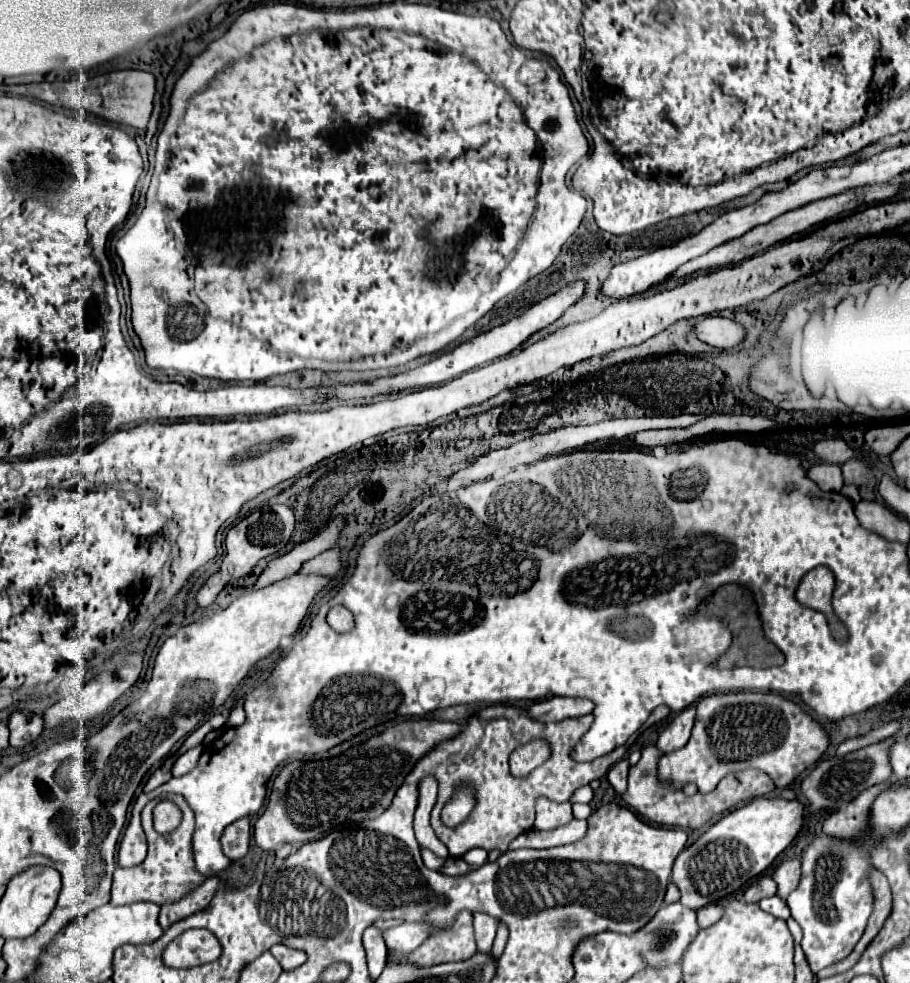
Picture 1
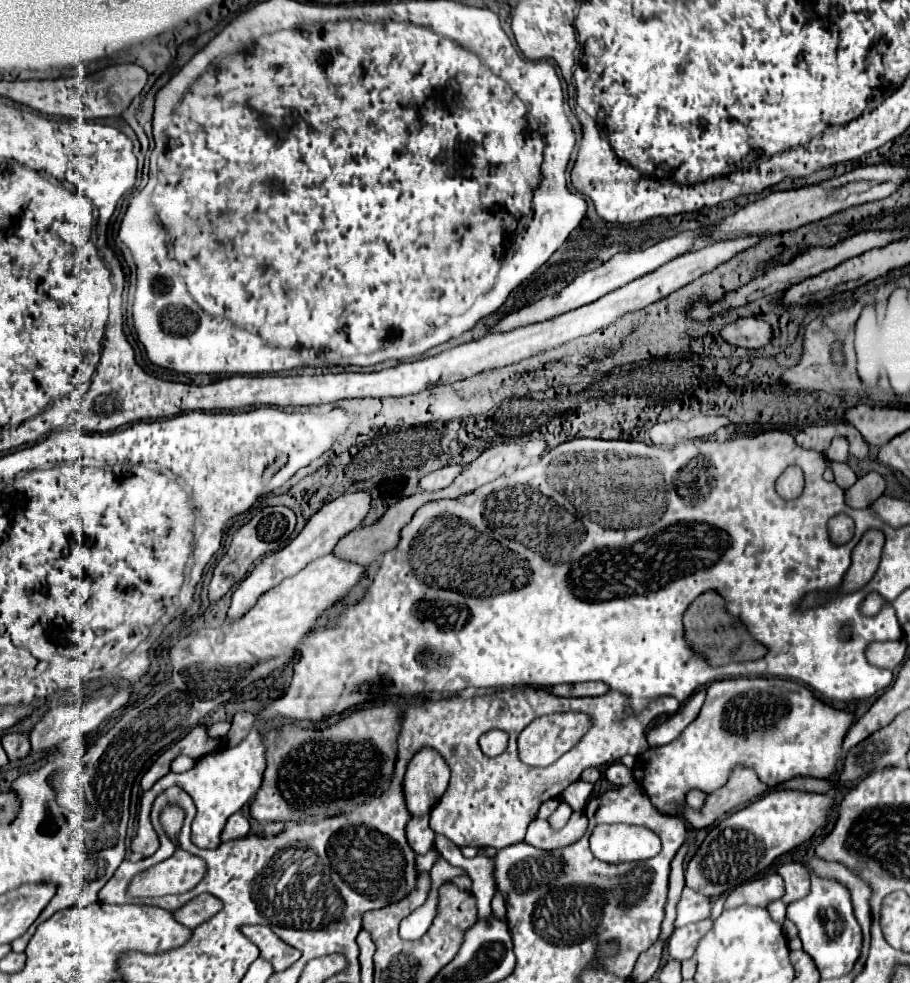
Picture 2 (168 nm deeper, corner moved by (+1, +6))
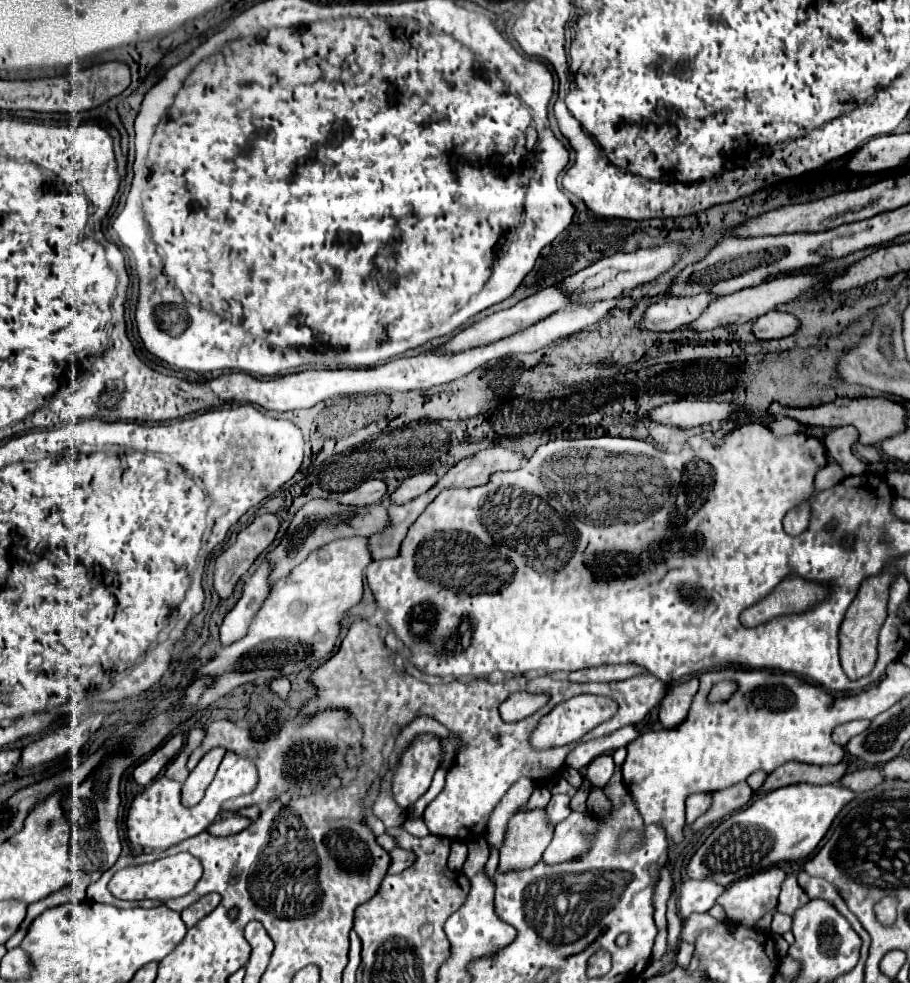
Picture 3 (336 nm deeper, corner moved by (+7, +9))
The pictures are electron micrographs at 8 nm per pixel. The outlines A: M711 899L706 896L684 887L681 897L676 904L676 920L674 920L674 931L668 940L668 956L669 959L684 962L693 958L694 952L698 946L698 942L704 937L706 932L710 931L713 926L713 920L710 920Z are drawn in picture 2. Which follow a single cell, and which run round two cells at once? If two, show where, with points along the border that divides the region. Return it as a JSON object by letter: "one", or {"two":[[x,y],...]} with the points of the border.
{"A":{"two":[[708,919],[701,919],[682,927],[674,928]]}}

